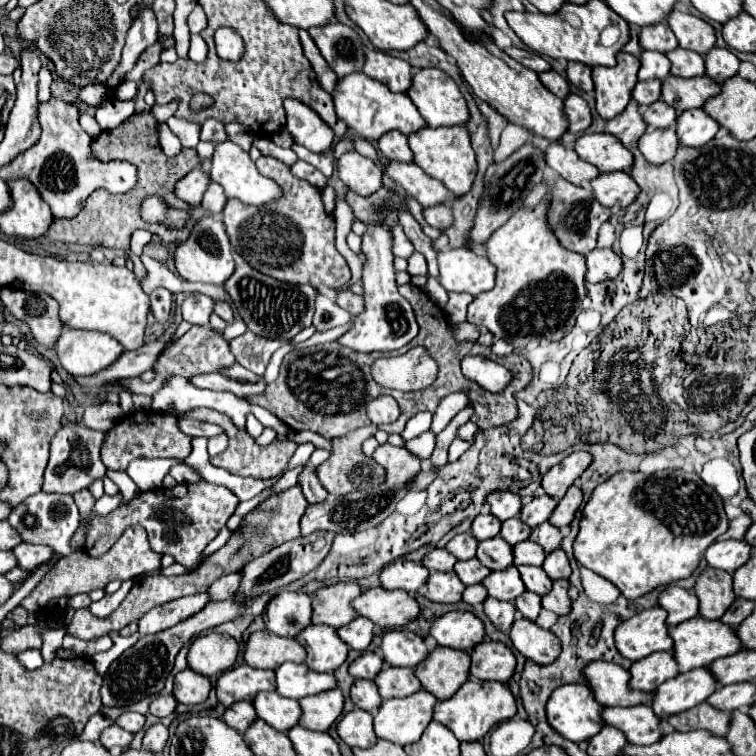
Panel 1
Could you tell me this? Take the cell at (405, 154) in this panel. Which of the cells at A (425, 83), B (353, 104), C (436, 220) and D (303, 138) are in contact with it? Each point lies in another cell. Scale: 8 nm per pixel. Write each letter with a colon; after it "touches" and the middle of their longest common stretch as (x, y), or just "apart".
A: apart
B: touches (390, 131)
C: apart
D: apart

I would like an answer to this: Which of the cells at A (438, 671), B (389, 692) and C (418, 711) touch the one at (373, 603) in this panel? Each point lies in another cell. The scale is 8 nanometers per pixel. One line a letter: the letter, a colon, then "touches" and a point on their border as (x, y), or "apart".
A: apart
B: apart
C: apart

